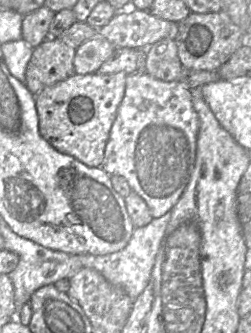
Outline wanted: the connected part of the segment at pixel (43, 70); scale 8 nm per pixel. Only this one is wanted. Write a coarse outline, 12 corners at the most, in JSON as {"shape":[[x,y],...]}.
{"shape":[[60,38],[34,48],[25,85],[37,95],[75,73],[76,48]]}

